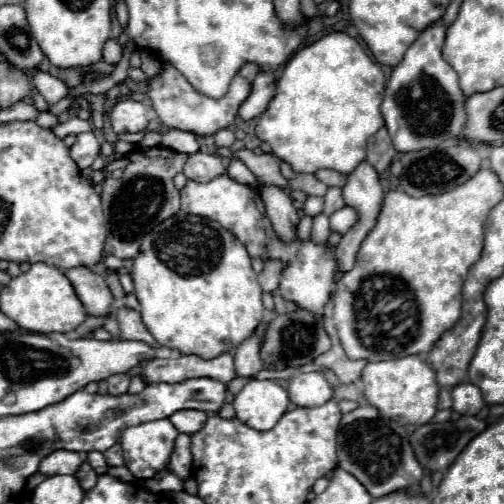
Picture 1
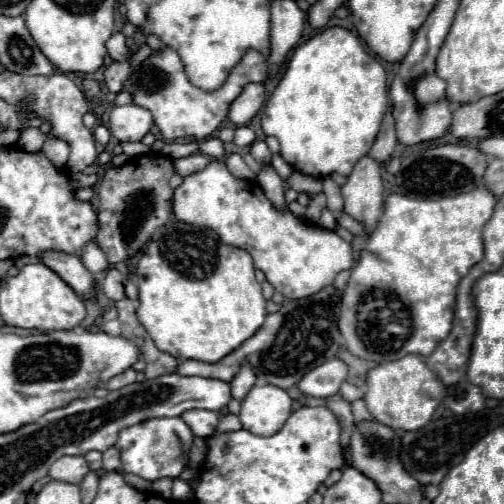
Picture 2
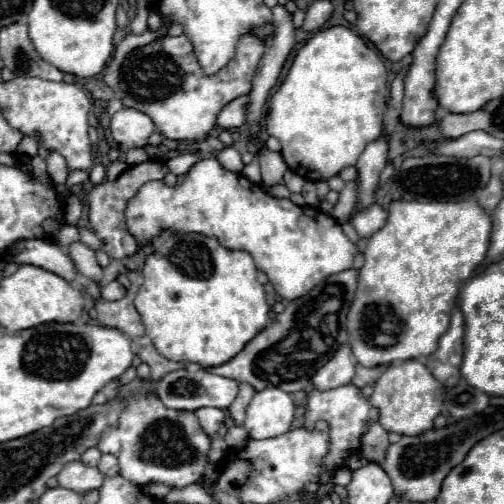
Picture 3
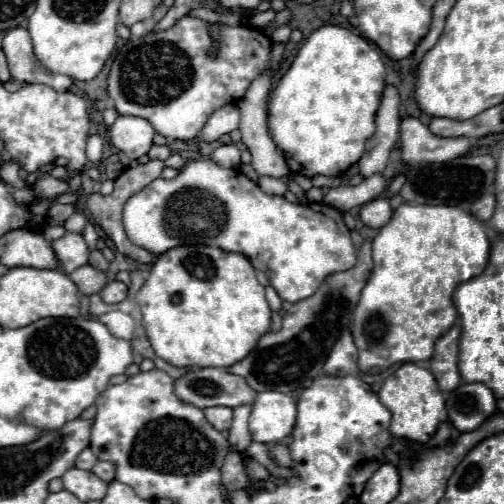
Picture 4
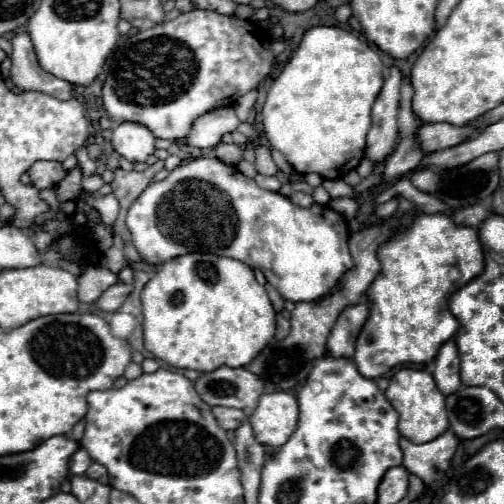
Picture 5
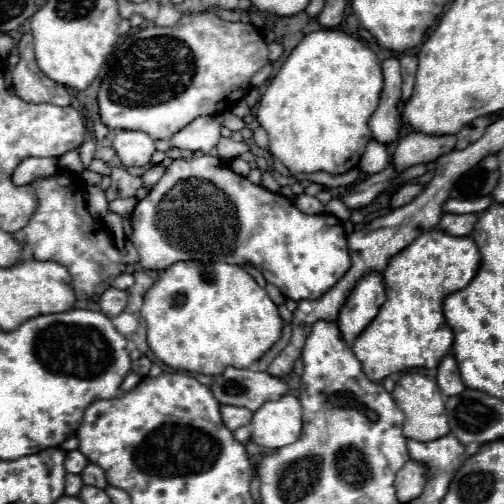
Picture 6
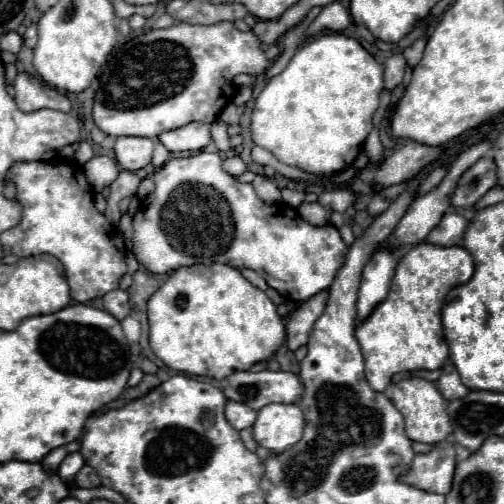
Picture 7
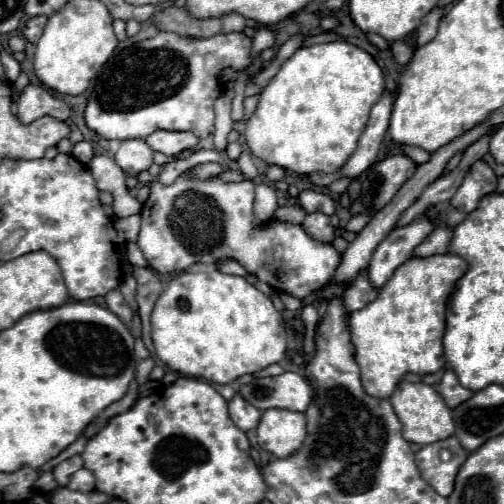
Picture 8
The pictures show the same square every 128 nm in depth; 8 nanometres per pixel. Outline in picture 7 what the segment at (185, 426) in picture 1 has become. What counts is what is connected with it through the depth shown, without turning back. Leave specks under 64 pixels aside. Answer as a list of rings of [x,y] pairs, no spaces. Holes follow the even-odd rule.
[[[230,400],[230,402],[226,402],[226,420],[232,424],[232,428],[244,430],[254,424],[256,412],[252,408],[248,408],[246,404]]]

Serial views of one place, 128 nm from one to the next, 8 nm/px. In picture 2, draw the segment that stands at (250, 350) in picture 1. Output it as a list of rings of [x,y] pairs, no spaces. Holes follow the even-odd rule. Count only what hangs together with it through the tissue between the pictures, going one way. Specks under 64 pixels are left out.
[[[242,364],[240,366],[240,372],[230,382],[232,396],[236,400],[242,400],[254,384],[256,384],[256,372],[252,372],[252,364]]]

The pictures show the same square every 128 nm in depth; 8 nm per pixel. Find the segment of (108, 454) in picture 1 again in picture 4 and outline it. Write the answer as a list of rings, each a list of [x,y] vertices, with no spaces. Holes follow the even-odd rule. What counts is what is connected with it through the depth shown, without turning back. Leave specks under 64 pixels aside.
[[[98,462],[98,464],[92,468],[92,472],[94,472],[98,478],[102,478],[104,482],[110,482],[110,480],[114,480],[116,468],[114,468],[112,462]]]

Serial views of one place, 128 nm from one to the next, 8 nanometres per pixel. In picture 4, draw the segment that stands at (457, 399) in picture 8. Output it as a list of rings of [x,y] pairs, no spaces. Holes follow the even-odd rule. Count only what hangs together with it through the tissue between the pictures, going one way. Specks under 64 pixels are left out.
[[[452,326],[434,348],[434,356],[430,358],[430,372],[434,374],[438,386],[444,392],[450,392],[460,384],[460,372],[458,372],[458,340],[460,340],[460,328]]]

